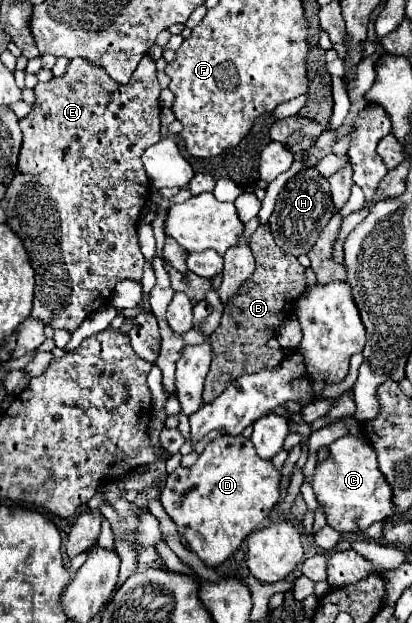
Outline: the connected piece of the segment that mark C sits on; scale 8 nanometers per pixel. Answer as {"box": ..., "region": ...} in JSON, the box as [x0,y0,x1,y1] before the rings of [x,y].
{"box":[310,433,394,533],"region":[[[346,433],[328,445],[328,459],[320,461],[310,477],[318,503],[324,507],[326,521],[340,533],[358,533],[394,513],[392,489],[376,463],[376,451],[364,439]]]}

